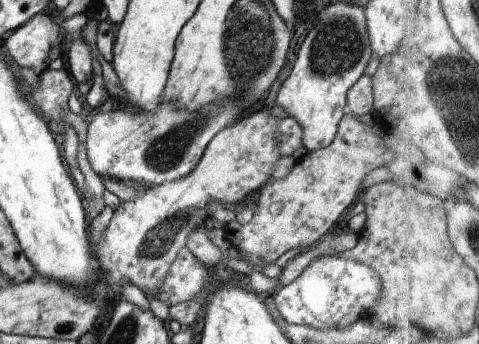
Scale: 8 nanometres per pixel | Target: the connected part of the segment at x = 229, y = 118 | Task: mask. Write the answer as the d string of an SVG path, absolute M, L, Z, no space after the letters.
M161 102L147 112L123 106L114 112L99 113L88 125L88 160L99 176L154 187L190 175L203 156L208 142L243 116L234 104L208 104L200 114L176 112Z

